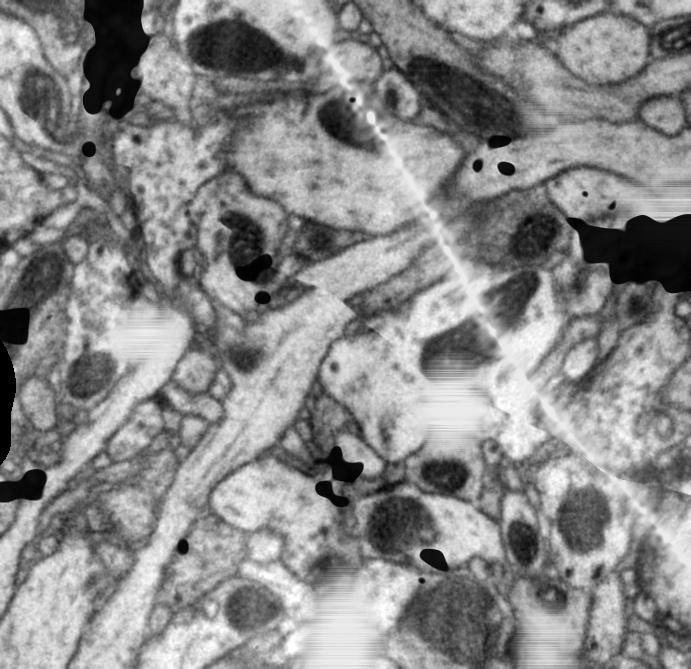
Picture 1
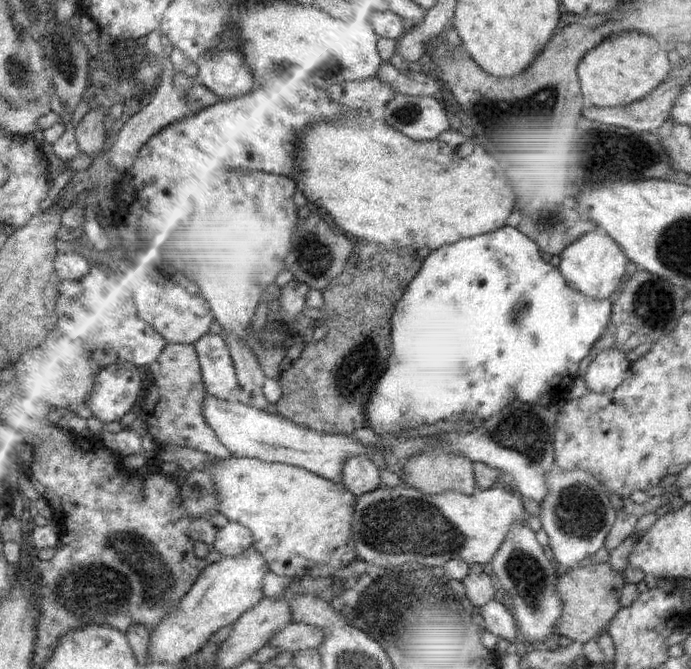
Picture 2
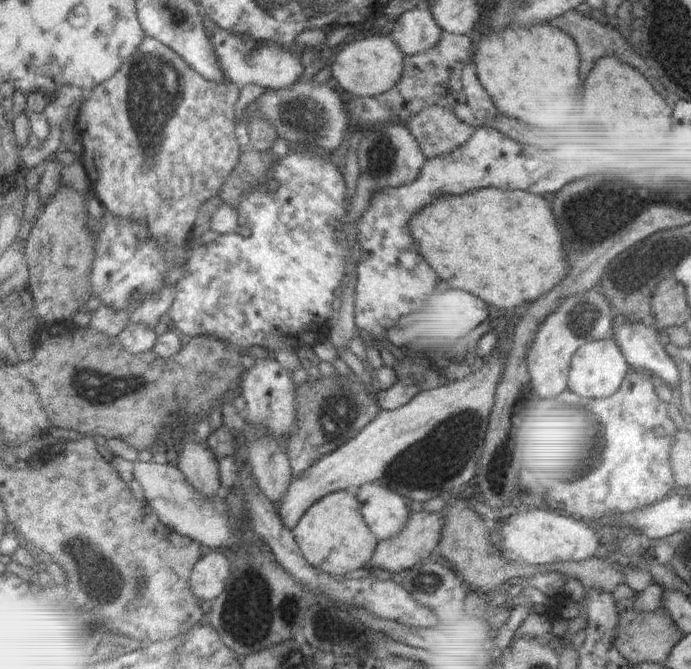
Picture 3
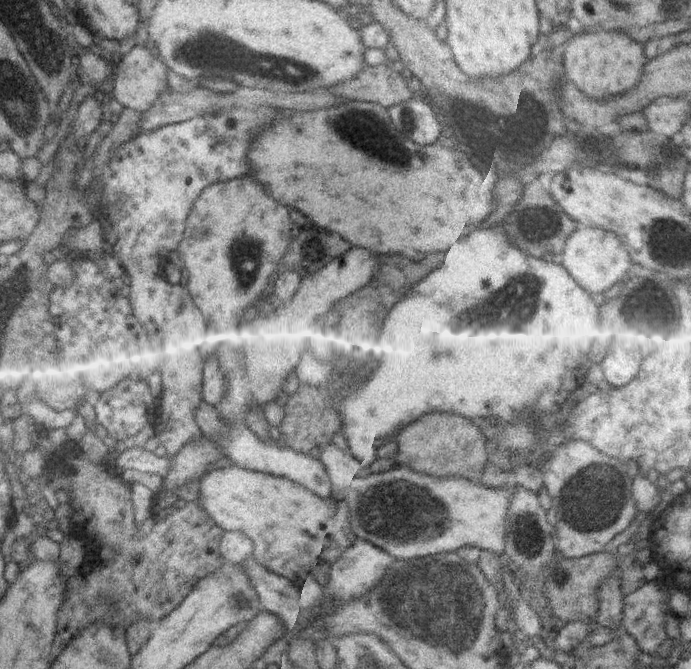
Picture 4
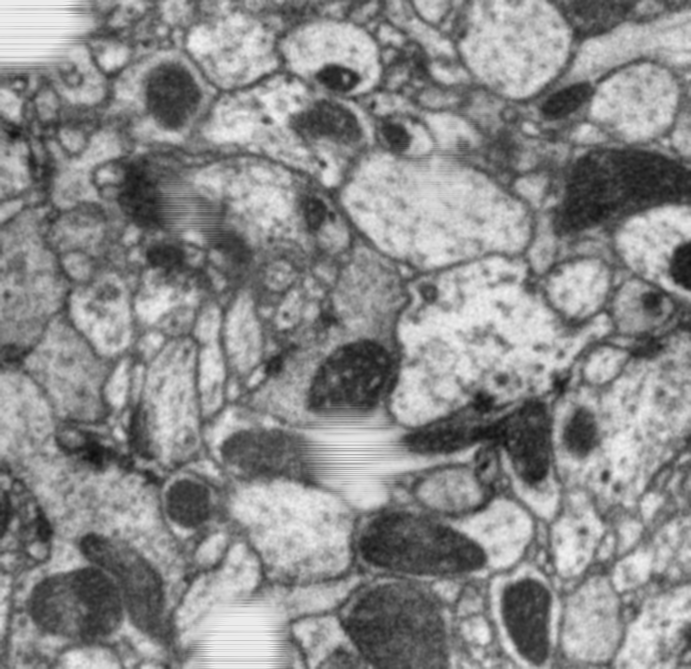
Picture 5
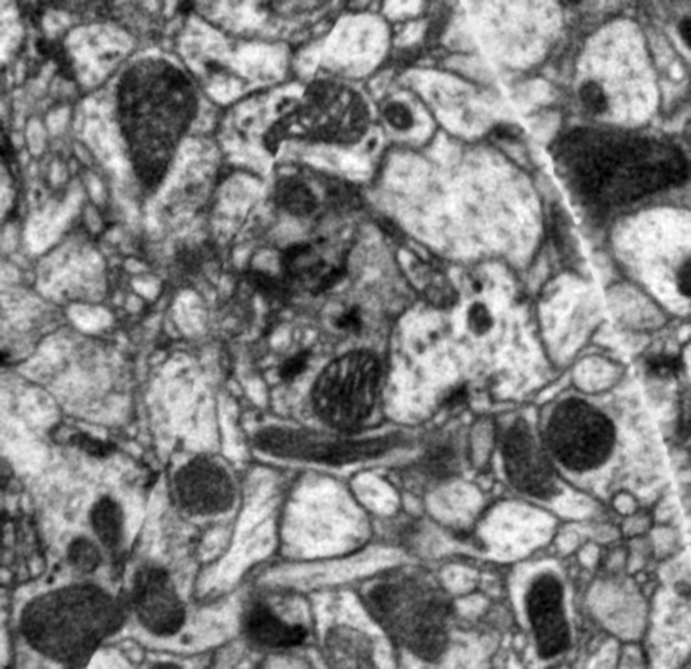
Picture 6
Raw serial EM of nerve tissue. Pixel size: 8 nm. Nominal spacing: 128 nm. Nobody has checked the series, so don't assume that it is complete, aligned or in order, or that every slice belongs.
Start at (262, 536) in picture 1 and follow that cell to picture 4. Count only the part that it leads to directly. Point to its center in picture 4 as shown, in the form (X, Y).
(236, 547)

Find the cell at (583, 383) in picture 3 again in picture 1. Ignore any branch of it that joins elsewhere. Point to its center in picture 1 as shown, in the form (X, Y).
(579, 361)

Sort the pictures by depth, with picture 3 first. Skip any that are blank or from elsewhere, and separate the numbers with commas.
3, 6, 5, 2, 4, 1

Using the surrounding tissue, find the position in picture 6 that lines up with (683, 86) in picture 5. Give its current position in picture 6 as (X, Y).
(667, 50)

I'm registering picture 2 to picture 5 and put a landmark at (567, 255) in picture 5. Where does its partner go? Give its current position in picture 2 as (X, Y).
(569, 241)

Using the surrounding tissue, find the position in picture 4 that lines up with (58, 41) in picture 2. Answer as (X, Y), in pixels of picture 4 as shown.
(36, 47)

